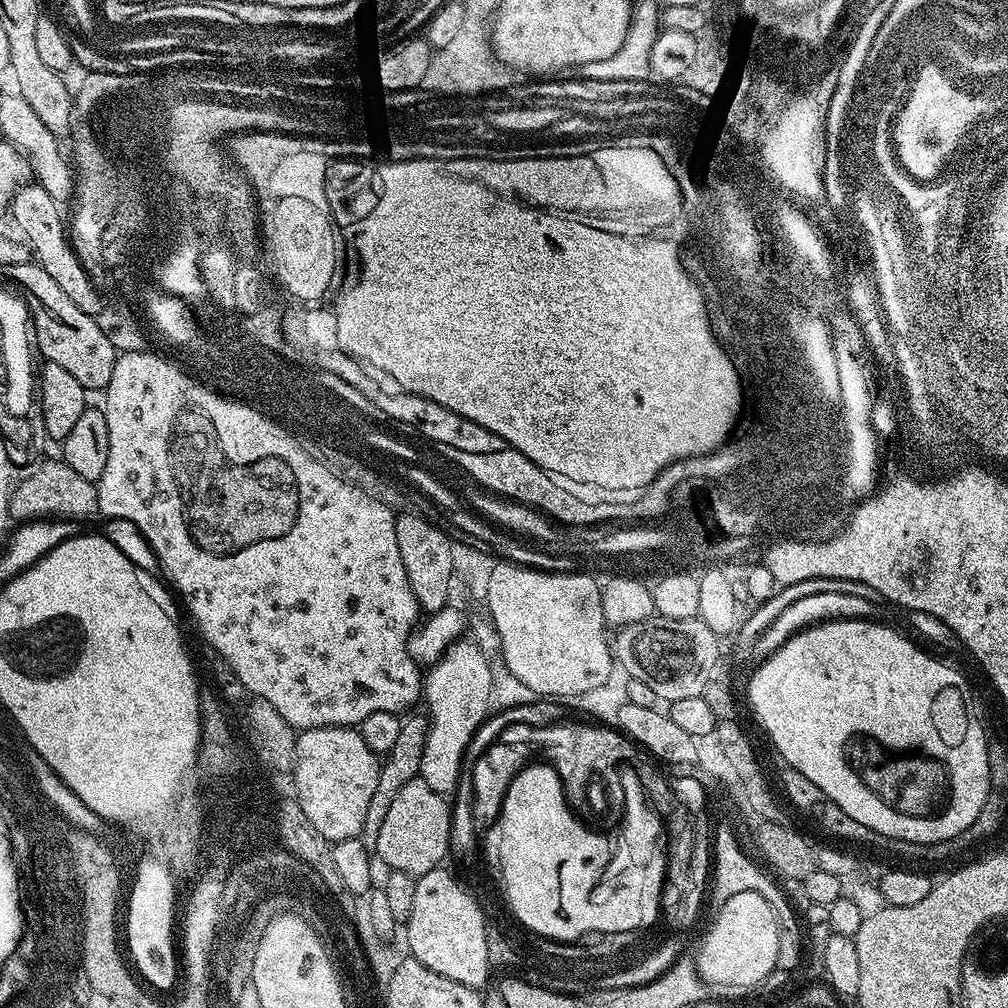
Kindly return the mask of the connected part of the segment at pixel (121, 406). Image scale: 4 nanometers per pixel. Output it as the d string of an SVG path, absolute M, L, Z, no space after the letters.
M152 350L121 352L116 357L114 374L110 374L110 382L103 393L102 411L108 431L108 453L100 479L95 481L99 515L129 520L148 539L153 554L160 559L165 574L172 579L171 587L176 592L180 591L179 599L182 604L184 599L205 642L231 668L248 694L266 698L266 702L270 702L270 706L274 706L274 710L278 710L292 728L351 728L370 718L370 714L407 713L407 708L422 696L422 668L420 672L415 658L408 653L408 639L412 636L416 619L422 616L422 609L414 596L410 578L406 578L402 554L398 554L397 513L355 484L334 478L325 467L314 462L295 435L273 427L248 408L216 399L211 392L198 388L175 369L169 368L170 362L164 364L163 358Z

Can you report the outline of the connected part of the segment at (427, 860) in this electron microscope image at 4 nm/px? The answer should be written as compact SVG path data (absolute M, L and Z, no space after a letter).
M414 779L395 795L394 802L382 821L375 855L378 860L380 856L385 869L405 872L419 878L445 863L444 855L448 856L450 852L448 839L451 822L449 801L441 793L430 790L424 780Z

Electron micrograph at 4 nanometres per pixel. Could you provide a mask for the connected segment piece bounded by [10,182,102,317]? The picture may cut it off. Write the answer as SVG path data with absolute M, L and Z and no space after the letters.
M29 182L14 194L10 220L13 220L26 236L24 238L34 255L35 263L40 264L42 270L50 274L50 278L54 278L55 284L68 295L70 302L74 302L78 310L99 317L102 309L102 292L92 283L87 270L83 268L83 262L72 249L69 229L66 227L65 217L60 217L60 212L61 205L56 204L54 198L50 198L50 194L46 194L46 190L42 190L40 184Z

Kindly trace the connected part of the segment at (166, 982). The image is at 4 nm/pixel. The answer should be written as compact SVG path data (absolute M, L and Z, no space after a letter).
M145 855L136 868L136 881L133 882L132 893L128 896L128 921L124 928L122 924L123 935L128 935L126 952L135 975L149 989L157 988L160 992L168 992L176 984L178 940L176 936L172 937L172 931L175 928L177 931L178 916L176 920L176 880L172 875L165 863L152 865L152 859Z

